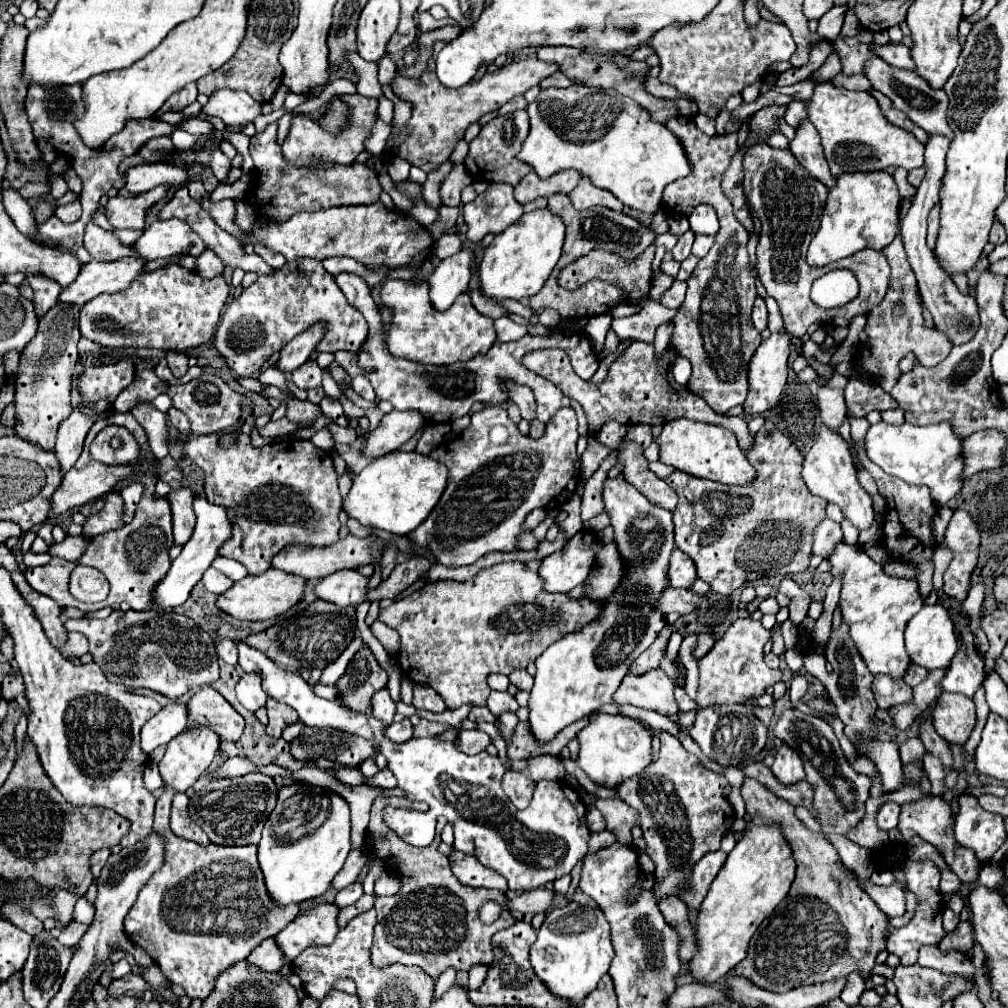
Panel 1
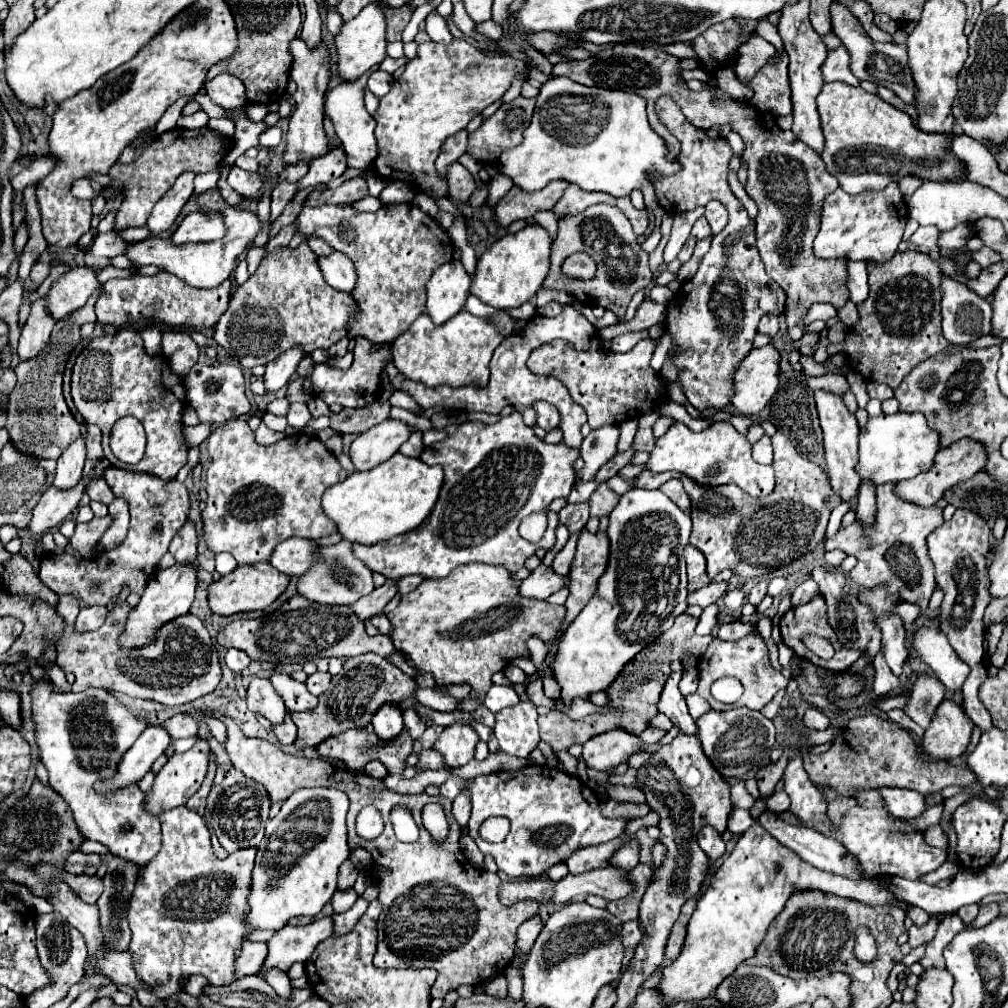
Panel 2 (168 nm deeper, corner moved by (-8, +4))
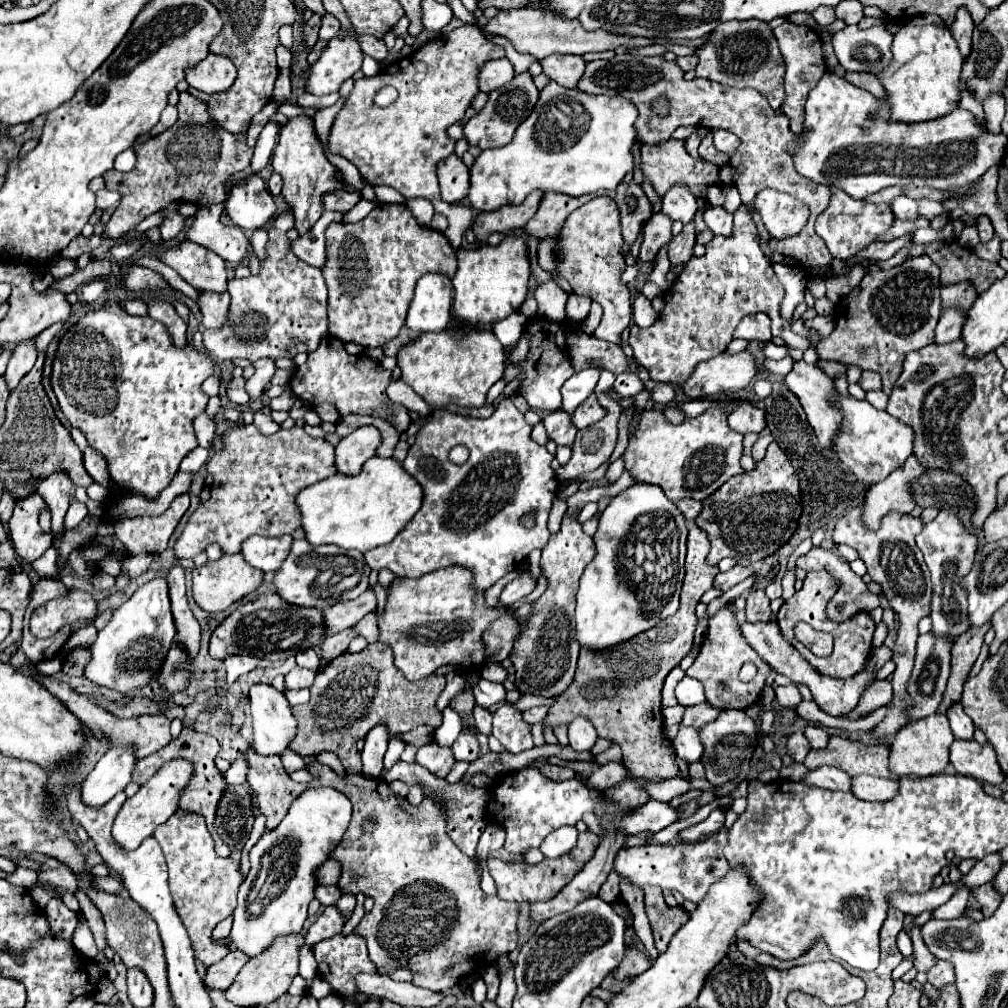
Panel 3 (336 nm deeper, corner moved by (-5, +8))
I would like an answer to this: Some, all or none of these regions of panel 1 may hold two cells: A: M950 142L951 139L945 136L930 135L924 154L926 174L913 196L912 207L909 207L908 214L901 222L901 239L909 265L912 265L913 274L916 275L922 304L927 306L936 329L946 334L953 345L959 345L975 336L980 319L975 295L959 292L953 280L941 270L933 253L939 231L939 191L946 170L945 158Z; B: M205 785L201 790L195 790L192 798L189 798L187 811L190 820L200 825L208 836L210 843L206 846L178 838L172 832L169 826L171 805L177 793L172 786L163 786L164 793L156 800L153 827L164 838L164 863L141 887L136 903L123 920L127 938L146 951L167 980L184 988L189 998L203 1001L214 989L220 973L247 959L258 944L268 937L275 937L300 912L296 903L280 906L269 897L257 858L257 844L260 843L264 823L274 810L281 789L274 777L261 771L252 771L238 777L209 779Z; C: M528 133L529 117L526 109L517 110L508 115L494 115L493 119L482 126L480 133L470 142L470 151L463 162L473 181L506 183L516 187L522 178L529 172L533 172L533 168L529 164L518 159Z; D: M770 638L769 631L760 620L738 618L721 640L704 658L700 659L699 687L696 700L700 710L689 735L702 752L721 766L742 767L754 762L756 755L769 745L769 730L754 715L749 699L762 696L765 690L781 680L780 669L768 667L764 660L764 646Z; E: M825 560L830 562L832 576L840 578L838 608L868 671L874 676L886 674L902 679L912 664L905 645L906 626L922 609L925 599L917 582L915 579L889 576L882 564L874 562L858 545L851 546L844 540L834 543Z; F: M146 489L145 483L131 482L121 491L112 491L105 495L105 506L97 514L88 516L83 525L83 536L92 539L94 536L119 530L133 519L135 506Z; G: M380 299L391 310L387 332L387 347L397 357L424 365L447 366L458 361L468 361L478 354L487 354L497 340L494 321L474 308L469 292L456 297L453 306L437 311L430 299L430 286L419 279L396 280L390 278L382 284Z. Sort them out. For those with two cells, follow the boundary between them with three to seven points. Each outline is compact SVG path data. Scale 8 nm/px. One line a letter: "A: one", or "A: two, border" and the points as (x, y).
A: two, border (938, 203), (929, 210), (926, 219), (926, 244), (932, 250)
B: two, border (210, 843), (233, 845), (256, 845)
C: one
D: two, border (747, 703), (715, 704), (701, 709)
E: one
F: two, border (119, 491), (118, 493), (124, 503), (125, 515), (122, 518), (126, 523)
G: one

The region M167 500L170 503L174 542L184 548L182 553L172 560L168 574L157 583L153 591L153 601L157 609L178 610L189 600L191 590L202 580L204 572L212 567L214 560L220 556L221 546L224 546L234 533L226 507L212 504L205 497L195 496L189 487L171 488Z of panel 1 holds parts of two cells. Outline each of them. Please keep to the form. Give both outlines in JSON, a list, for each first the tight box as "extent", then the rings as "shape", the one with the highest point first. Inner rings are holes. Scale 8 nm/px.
[{"extent":[167,487,196,545],"shape":[[[189,487],[171,488],[170,493],[167,494],[173,524],[173,539],[177,545],[185,545],[194,531],[196,520],[193,501],[195,497]]]},{"extent":[153,496,234,610],"shape":[[[196,496],[193,501],[193,509],[196,522],[191,538],[183,545],[182,553],[172,560],[168,574],[160,579],[153,591],[153,601],[155,601],[157,609],[178,610],[184,602],[189,600],[191,590],[202,580],[204,572],[212,567],[214,560],[220,556],[221,546],[224,546],[224,543],[234,535],[233,524],[228,517],[226,507],[212,504],[205,497]]]}]

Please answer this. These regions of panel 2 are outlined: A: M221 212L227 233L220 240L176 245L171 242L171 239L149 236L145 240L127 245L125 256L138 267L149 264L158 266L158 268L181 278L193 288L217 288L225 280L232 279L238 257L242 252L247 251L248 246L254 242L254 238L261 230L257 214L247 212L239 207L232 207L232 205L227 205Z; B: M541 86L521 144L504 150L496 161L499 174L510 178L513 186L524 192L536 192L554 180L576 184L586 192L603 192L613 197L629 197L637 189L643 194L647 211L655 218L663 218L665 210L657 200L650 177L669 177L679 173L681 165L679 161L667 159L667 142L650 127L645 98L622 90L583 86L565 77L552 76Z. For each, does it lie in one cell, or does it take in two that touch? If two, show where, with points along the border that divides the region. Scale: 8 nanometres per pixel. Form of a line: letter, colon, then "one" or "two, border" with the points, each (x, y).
A: one
B: one

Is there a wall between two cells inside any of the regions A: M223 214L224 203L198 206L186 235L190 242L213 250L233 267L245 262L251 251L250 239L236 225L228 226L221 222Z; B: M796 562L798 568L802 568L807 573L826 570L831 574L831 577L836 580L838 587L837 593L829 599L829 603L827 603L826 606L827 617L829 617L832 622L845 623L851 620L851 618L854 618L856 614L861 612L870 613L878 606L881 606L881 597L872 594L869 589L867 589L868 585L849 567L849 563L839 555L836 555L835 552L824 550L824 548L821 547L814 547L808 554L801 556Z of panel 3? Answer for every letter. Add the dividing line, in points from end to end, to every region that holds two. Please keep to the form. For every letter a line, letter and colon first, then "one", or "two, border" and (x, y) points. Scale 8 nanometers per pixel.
A: one
B: one

